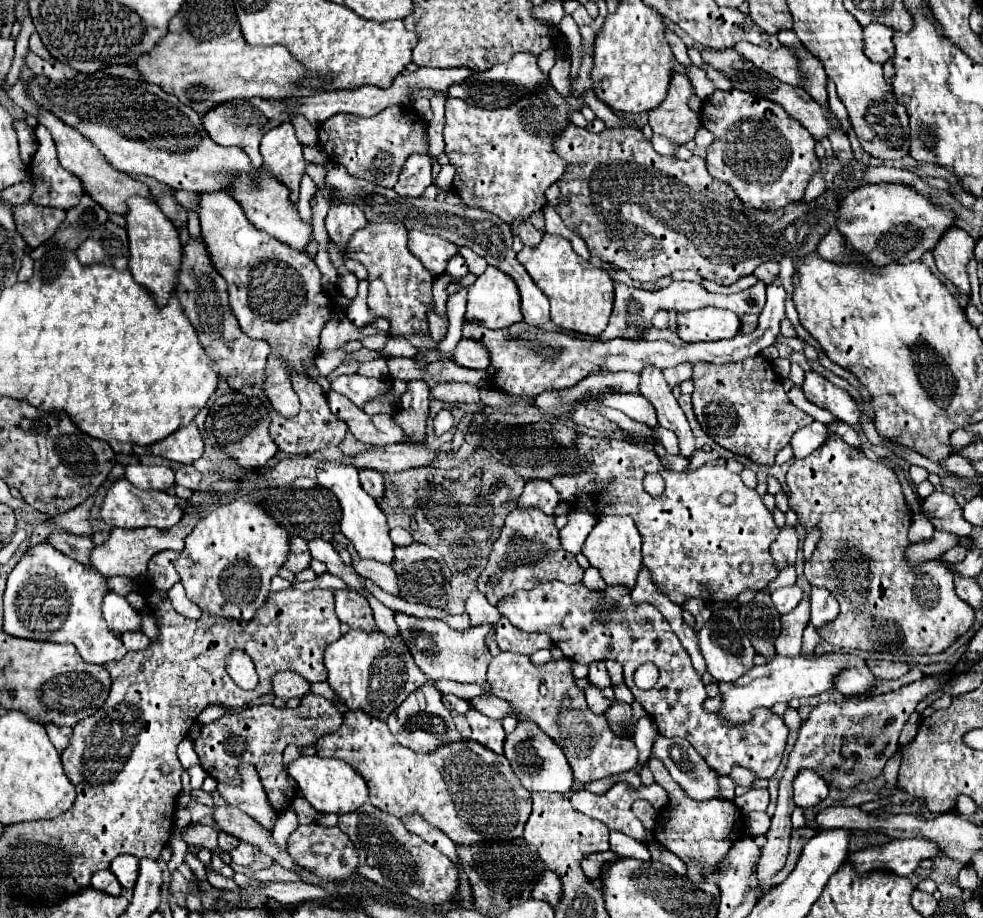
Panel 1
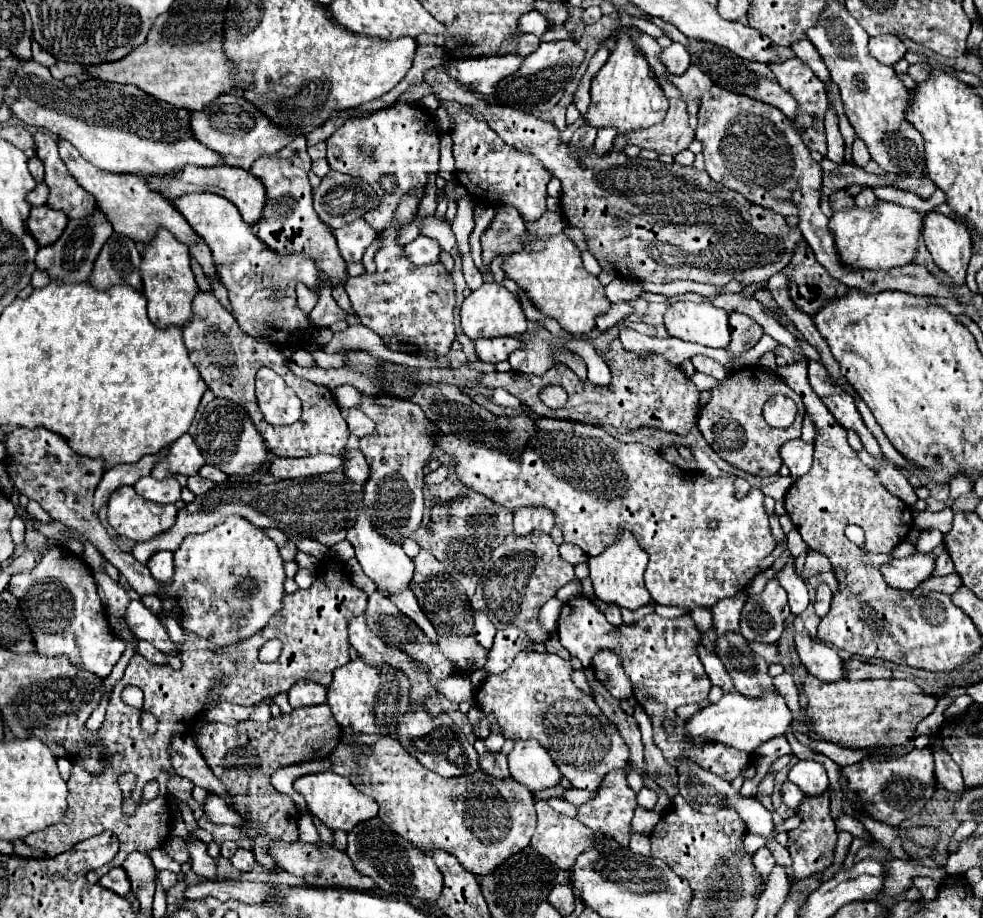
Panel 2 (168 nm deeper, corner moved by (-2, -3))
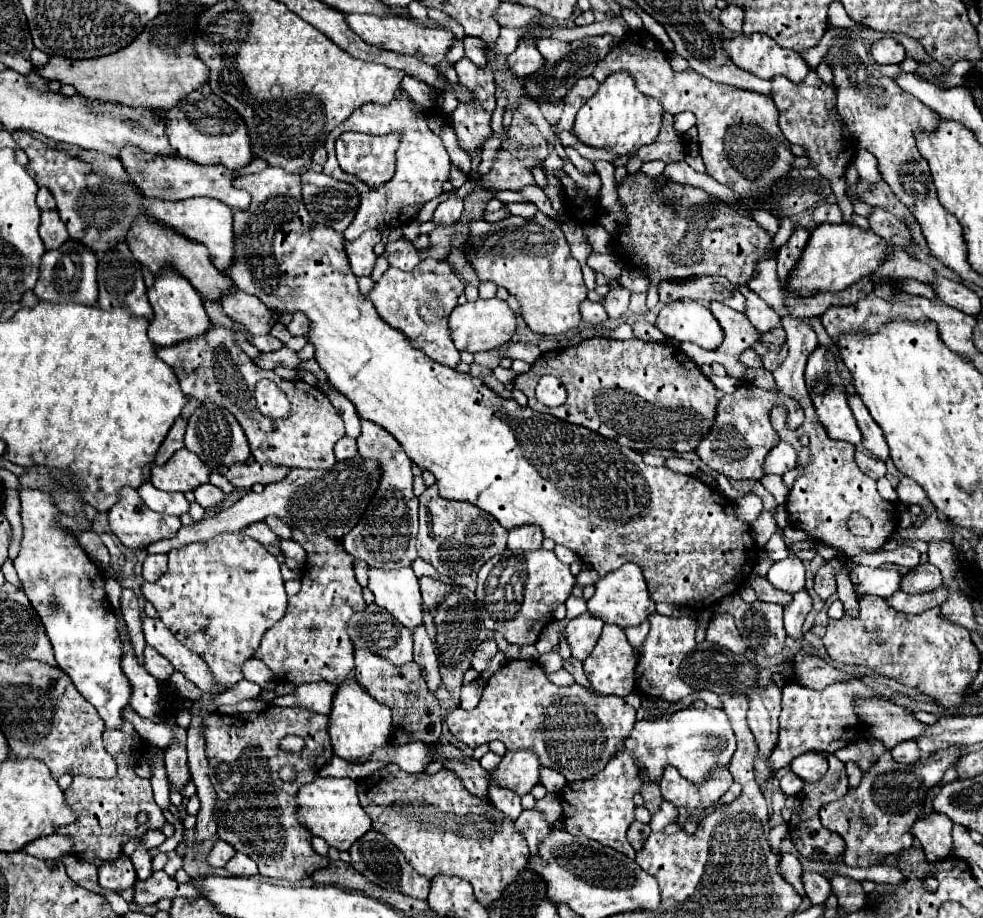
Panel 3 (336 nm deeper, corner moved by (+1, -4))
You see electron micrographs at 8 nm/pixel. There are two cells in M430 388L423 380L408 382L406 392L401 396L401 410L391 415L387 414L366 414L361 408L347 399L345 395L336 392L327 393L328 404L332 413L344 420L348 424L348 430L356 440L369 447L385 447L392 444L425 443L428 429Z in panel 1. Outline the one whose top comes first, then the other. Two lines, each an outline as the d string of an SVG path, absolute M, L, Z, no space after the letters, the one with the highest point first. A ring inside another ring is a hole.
M415 380L408 382L406 392L401 396L401 410L397 413L391 414L394 422L397 422L404 431L405 435L409 438L409 444L422 444L425 443L428 429L428 411L429 411L429 394L430 388L423 380Z
M336 392L327 393L332 413L348 424L348 430L356 440L369 447L385 447L409 442L402 428L387 414L366 414L361 408Z

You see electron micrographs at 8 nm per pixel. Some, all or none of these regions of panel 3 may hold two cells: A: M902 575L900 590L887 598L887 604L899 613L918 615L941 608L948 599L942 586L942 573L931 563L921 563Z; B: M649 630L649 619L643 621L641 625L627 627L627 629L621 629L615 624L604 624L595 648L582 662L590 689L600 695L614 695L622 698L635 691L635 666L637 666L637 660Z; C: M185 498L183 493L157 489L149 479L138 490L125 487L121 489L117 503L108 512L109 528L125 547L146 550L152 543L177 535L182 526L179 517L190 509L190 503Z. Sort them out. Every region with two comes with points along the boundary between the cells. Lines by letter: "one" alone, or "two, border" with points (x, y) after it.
A: two, border (941, 588), (917, 594), (900, 590)
B: two, border (624, 629), (632, 652), (637, 658)
C: two, border (138, 490), (140, 498), (154, 511), (178, 517)

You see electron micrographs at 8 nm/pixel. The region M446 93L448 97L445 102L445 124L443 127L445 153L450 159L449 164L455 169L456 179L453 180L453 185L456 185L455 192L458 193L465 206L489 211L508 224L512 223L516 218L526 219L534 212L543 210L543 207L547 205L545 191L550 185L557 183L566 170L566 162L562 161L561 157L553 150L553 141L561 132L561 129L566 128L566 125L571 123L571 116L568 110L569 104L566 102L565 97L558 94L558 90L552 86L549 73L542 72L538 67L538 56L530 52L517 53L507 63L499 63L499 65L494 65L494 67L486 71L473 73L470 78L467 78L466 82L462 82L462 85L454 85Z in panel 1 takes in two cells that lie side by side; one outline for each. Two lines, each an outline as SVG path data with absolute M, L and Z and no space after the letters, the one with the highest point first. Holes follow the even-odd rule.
M521 52L512 56L507 63L499 63L486 71L473 73L462 85L454 85L446 93L449 97L460 98L469 105L493 110L505 108L537 90L545 90L551 86L549 73L542 72L538 67L538 56L530 52Z
M554 86L537 90L505 108L493 110L478 108L460 98L448 96L445 102L443 127L445 153L450 159L449 164L455 169L456 179L453 180L453 185L456 185L455 192L465 206L489 211L508 224L516 218L526 219L534 212L543 210L547 205L545 191L550 185L557 183L566 170L566 162L553 150L553 141L561 129L571 123L568 109L569 104L565 97L558 94Z

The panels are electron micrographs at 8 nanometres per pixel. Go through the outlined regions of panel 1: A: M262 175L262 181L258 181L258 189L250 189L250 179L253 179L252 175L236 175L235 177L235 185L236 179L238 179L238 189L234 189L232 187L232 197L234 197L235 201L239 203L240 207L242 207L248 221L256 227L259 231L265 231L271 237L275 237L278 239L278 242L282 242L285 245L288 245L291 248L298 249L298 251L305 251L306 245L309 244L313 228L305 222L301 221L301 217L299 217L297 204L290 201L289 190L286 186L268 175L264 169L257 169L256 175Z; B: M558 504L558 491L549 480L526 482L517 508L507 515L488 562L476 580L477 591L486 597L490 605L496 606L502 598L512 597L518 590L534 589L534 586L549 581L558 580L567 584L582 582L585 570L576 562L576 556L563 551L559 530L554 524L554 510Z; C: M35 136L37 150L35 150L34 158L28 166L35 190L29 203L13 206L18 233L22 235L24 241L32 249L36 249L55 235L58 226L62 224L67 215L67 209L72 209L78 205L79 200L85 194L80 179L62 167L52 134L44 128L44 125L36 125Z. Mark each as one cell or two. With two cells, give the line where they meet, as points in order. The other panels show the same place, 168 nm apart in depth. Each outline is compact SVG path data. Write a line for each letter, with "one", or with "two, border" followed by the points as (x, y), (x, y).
A: one
B: two, border (517, 508), (540, 508), (553, 516)
C: two, border (31, 201), (40, 205), (54, 206), (66, 210)

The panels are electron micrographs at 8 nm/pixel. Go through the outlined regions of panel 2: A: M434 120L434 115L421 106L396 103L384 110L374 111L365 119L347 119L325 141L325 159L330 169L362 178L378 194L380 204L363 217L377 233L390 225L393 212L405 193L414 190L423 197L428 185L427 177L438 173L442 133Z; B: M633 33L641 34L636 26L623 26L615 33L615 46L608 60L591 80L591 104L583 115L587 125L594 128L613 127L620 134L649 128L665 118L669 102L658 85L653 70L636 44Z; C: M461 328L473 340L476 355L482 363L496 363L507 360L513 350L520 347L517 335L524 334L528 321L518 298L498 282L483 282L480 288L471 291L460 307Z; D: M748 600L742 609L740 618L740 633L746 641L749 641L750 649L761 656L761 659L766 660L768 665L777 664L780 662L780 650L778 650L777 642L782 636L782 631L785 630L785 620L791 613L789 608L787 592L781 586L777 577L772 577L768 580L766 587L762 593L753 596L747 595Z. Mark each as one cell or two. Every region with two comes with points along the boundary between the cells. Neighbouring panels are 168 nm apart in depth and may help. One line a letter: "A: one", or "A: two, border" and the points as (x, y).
A: one
B: one
C: two, border (515, 336), (480, 337), (473, 340)
D: two, border (749, 642), (763, 642), (776, 643)

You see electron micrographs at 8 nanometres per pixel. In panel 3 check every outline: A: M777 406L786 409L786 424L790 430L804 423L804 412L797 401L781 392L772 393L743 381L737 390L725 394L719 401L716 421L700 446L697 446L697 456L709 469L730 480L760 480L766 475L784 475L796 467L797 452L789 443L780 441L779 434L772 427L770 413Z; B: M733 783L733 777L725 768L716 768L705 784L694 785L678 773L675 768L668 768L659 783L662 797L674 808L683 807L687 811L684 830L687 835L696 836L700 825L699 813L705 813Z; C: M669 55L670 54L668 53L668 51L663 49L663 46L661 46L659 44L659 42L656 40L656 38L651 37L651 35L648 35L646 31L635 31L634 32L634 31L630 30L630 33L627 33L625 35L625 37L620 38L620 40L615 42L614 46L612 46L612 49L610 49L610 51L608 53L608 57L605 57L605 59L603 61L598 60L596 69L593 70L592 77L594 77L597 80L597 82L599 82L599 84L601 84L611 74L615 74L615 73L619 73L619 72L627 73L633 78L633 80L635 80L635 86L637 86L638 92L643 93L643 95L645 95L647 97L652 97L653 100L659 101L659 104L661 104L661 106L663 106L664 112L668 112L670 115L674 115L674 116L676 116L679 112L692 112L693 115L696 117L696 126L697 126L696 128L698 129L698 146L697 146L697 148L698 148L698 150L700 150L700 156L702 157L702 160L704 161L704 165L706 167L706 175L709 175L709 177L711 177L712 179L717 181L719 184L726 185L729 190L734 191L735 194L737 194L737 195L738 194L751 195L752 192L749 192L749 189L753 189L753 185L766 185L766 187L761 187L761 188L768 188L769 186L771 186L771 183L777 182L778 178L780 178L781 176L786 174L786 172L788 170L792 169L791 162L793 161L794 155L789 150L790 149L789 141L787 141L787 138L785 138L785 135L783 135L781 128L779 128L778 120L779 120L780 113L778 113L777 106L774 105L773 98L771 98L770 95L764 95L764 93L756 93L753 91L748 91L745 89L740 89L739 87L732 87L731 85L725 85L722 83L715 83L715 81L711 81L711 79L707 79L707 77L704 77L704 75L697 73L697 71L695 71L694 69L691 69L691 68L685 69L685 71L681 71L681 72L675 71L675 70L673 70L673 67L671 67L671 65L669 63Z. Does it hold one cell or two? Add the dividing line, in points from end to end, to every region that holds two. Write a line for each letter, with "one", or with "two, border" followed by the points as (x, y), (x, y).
A: two, border (780, 441), (764, 457), (762, 467), (764, 475)
B: one
C: one

